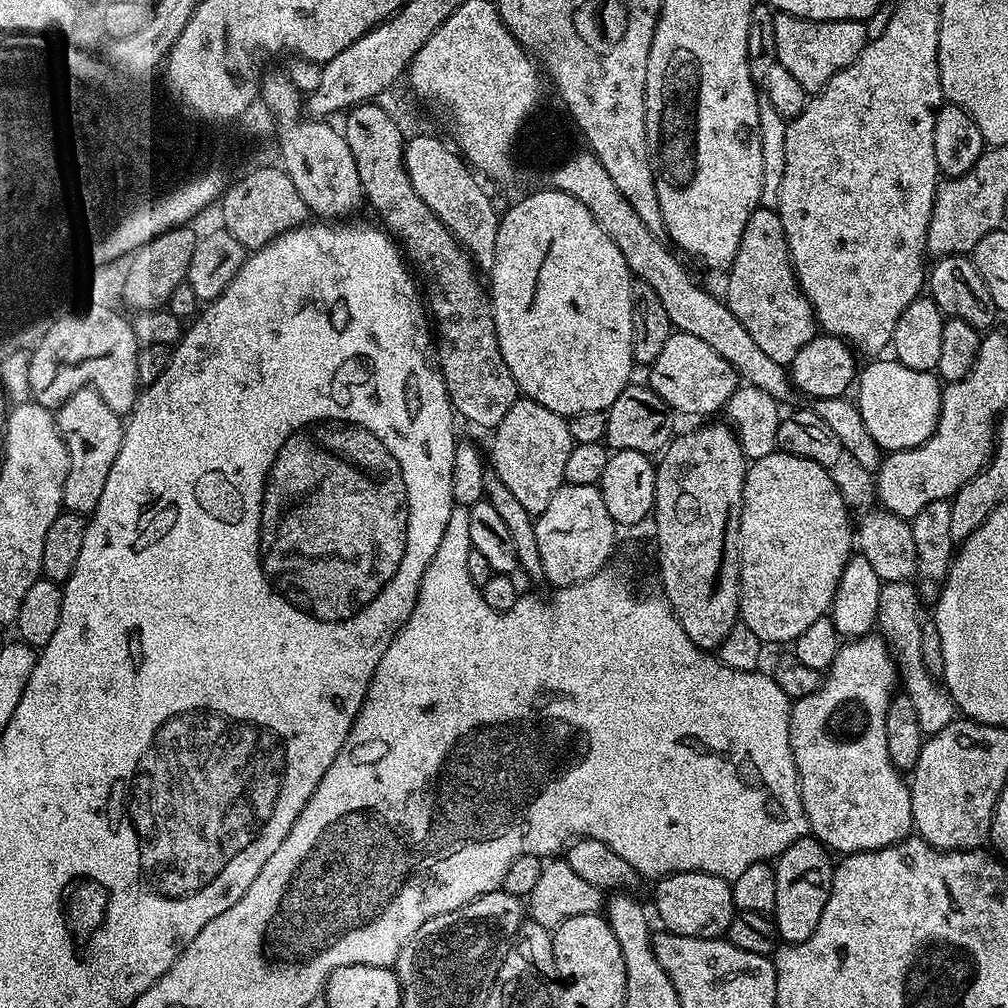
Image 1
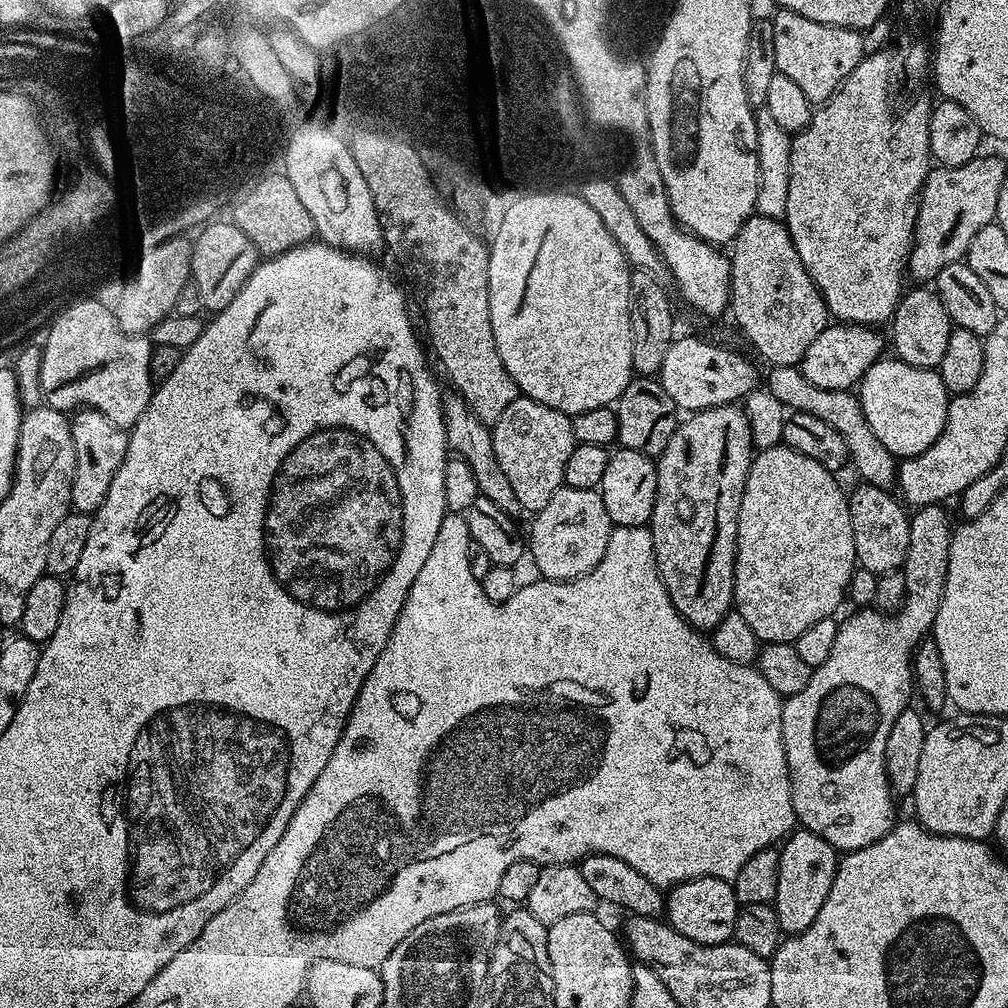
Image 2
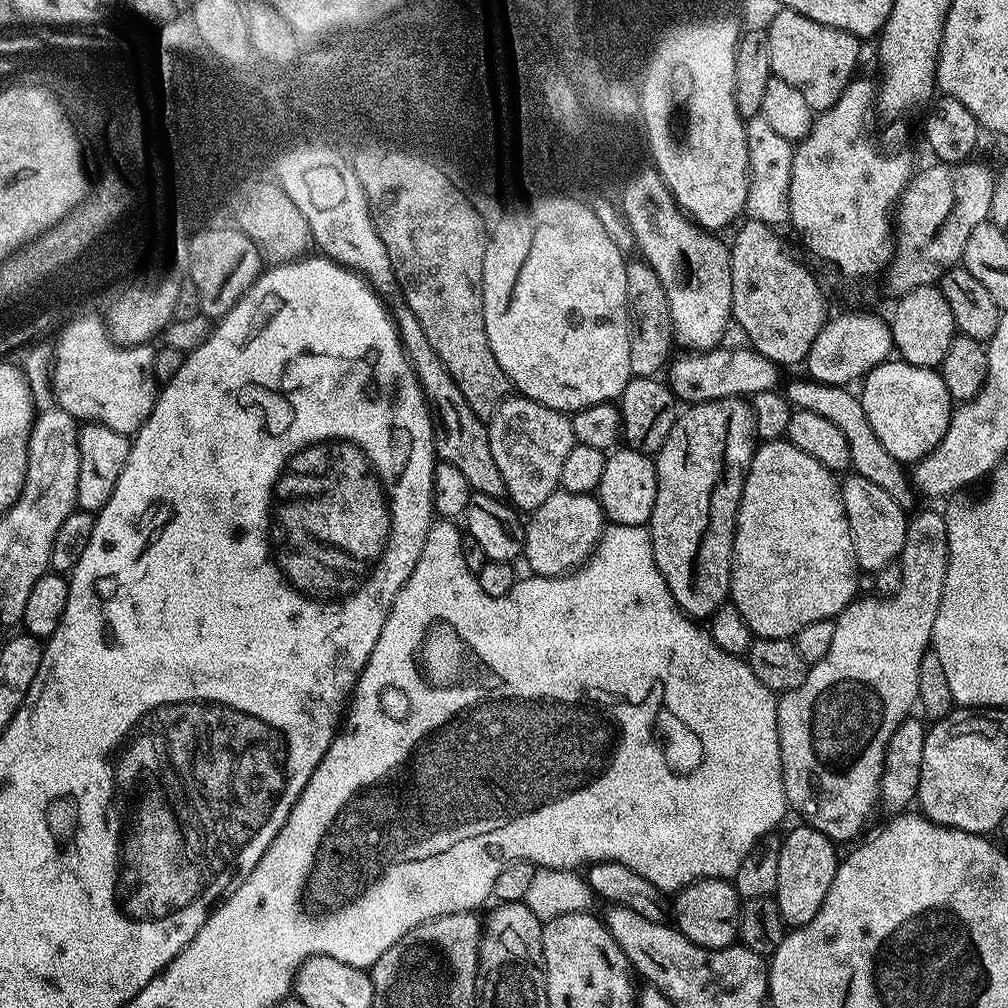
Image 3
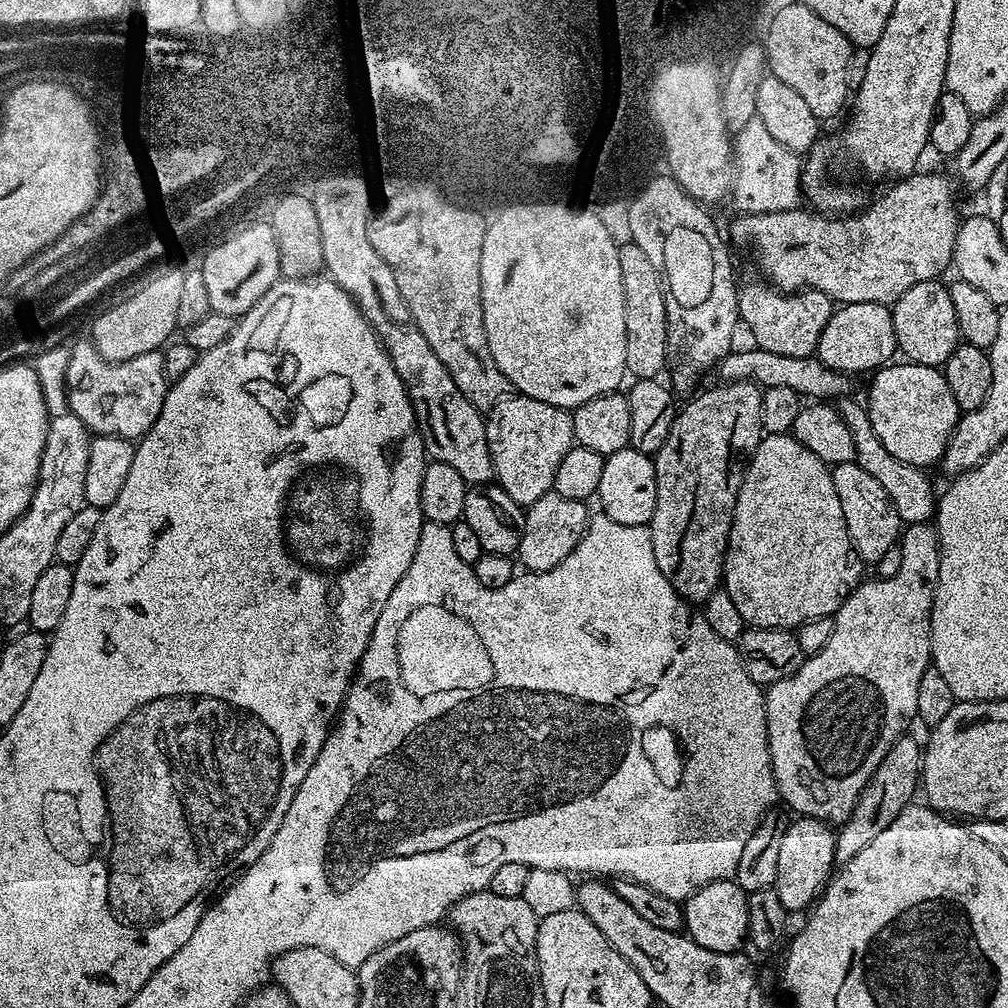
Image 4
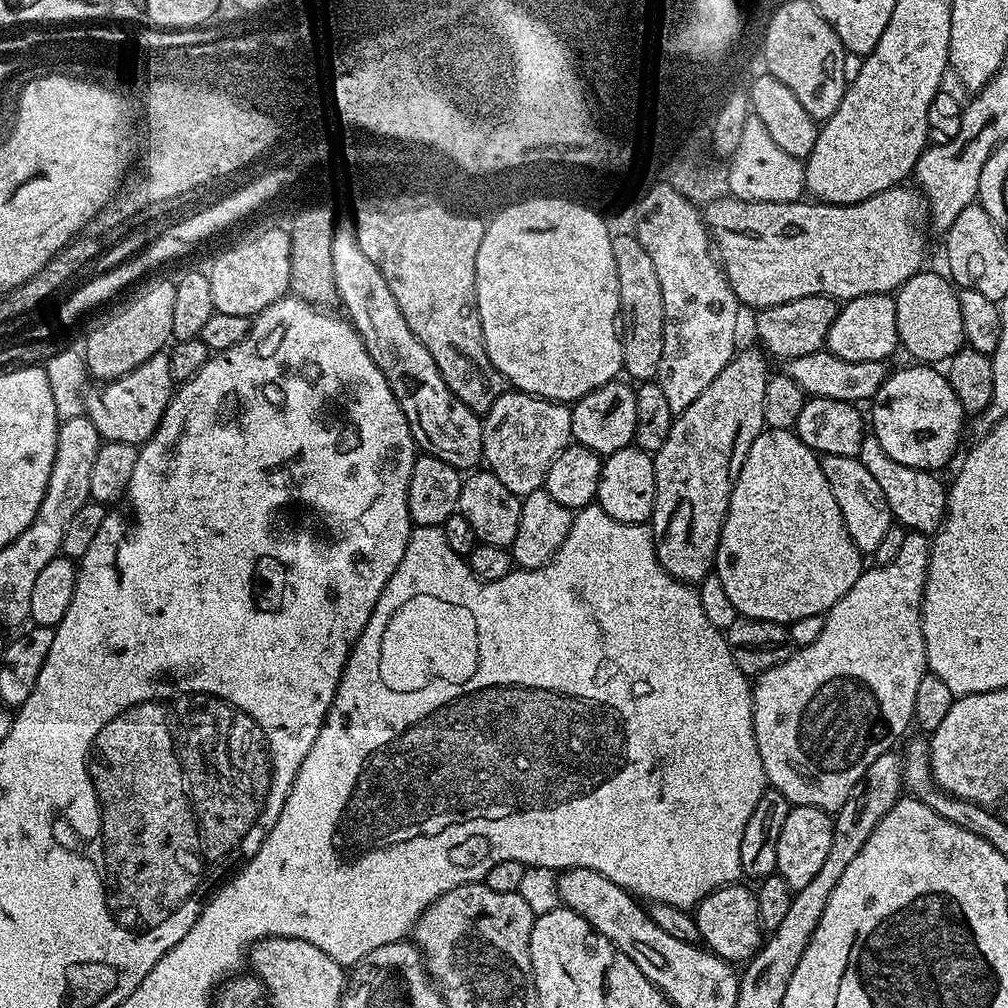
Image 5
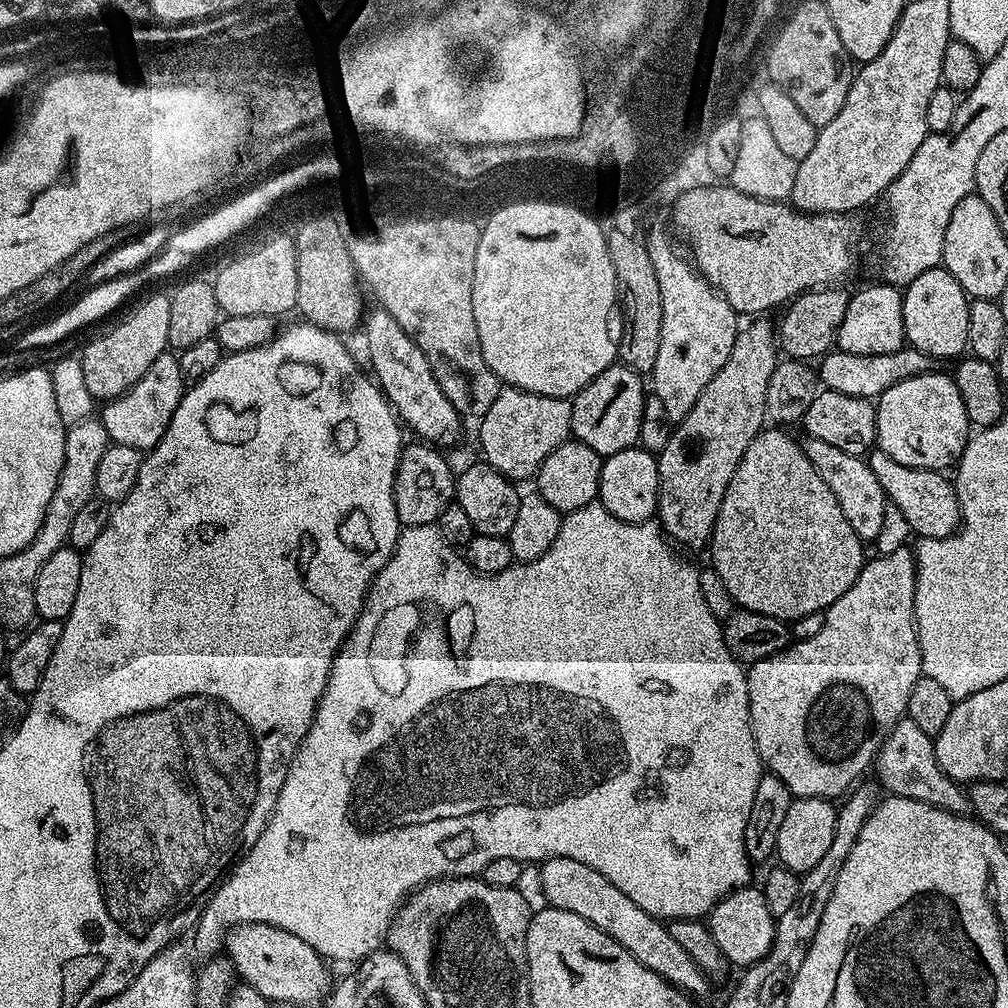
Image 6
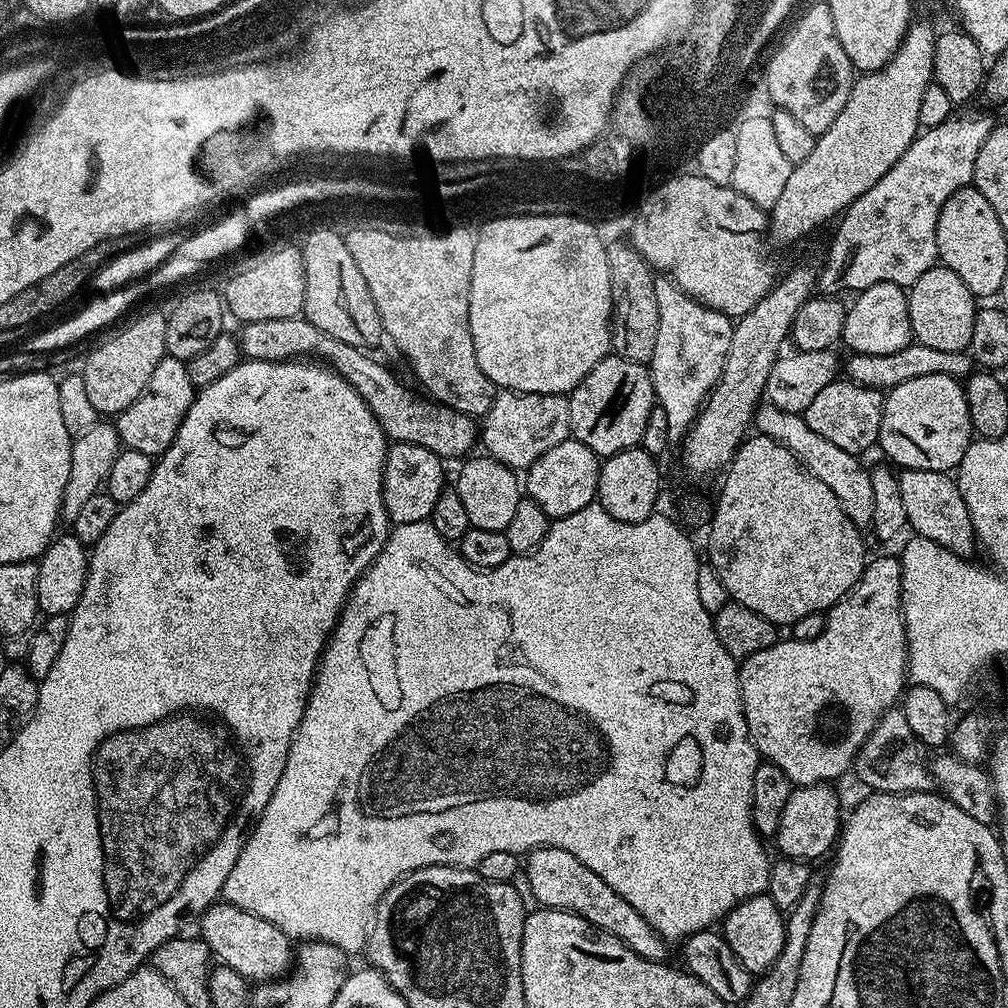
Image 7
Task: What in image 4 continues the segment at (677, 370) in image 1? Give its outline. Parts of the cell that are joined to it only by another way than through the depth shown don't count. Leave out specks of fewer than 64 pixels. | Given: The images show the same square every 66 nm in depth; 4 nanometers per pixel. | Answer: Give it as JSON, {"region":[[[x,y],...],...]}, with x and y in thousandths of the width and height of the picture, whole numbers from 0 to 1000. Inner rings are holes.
{"region":[[[743,343],[739,349],[727,347],[718,353],[712,362],[713,376],[721,379],[724,377],[744,377],[754,382],[755,386],[768,383],[780,383],[788,387],[791,393],[801,395],[806,399],[821,399],[828,395],[837,395],[842,392],[845,385],[846,374],[840,369],[832,369],[811,357],[809,352],[800,355],[780,355],[780,351],[764,351],[764,347],[756,347]]]}

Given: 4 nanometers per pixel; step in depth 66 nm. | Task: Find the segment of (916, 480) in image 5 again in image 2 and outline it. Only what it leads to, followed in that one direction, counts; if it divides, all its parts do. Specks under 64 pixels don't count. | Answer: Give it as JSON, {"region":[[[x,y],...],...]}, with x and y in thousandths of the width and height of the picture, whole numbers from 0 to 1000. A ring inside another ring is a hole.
{"region":[[[769,363],[766,370],[761,370],[760,385],[772,395],[772,399],[779,401],[786,409],[803,409],[808,411],[808,415],[815,415],[819,423],[827,423],[831,431],[841,443],[841,455],[844,463],[849,463],[852,475],[863,482],[881,486],[889,480],[889,469],[891,467],[890,453],[885,451],[879,442],[875,442],[871,431],[859,419],[859,411],[853,402],[853,394],[848,388],[836,385],[835,387],[819,387],[815,383],[808,383],[794,369],[790,363]]]}

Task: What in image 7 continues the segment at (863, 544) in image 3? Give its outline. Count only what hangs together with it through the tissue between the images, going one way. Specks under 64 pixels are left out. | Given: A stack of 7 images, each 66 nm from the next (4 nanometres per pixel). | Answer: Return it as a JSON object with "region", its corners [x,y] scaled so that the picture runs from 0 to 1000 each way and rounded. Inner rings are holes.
{"region":[[[761,399],[751,404],[748,425],[753,432],[763,433],[768,438],[780,442],[792,454],[794,461],[808,470],[808,474],[819,478],[850,524],[857,526],[864,521],[867,514],[867,485],[863,482],[862,465],[853,461],[854,453],[850,449],[835,446],[827,442],[827,438],[815,435],[815,431],[808,431],[808,427],[800,423],[797,412],[772,407],[772,403]]]}

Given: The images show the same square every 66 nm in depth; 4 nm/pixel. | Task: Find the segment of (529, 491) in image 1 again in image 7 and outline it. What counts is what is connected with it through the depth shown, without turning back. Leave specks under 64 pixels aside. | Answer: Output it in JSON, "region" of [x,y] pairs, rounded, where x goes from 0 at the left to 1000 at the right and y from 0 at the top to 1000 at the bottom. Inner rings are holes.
{"region":[[[493,388],[486,407],[478,414],[478,444],[483,451],[509,466],[523,466],[546,442],[564,436],[565,403],[560,391]]]}

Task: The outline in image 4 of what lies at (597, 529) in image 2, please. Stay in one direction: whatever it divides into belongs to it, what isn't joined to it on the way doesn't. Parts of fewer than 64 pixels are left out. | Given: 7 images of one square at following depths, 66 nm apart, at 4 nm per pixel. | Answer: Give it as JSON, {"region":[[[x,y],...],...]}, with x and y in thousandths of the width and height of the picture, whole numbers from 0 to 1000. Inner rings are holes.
{"region":[[[550,487],[538,490],[534,498],[523,501],[514,549],[514,556],[517,556],[515,559],[517,561],[520,559],[524,567],[541,567],[554,562],[554,558],[558,558],[558,554],[562,554],[562,550],[565,550],[569,542],[573,542],[580,526],[583,525],[585,515],[583,503],[580,497],[558,494],[558,490]]]}

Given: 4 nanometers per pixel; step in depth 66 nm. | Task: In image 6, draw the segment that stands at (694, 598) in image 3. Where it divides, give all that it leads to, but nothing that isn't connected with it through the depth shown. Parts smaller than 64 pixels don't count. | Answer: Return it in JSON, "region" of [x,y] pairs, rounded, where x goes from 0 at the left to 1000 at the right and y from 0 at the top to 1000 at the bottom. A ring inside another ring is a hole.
{"region":[[[750,315],[739,325],[737,322],[728,335],[728,347],[724,347],[720,363],[704,375],[685,411],[668,424],[665,438],[653,449],[653,519],[668,541],[694,544],[705,537],[724,474],[728,474],[740,442],[759,424],[760,387],[771,360],[772,329],[767,318],[765,321],[762,315]]]}

